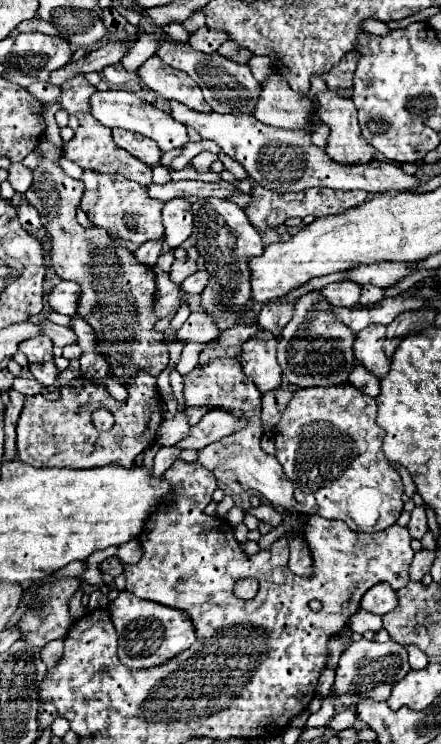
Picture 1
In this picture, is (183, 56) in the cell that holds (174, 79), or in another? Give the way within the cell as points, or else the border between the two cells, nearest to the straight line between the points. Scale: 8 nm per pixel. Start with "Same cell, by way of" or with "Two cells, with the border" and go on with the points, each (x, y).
Two cells, with the border (157, 55), (166, 64), (172, 66), (172, 68), (186, 72), (198, 84), (206, 102), (212, 107), (213, 111)

